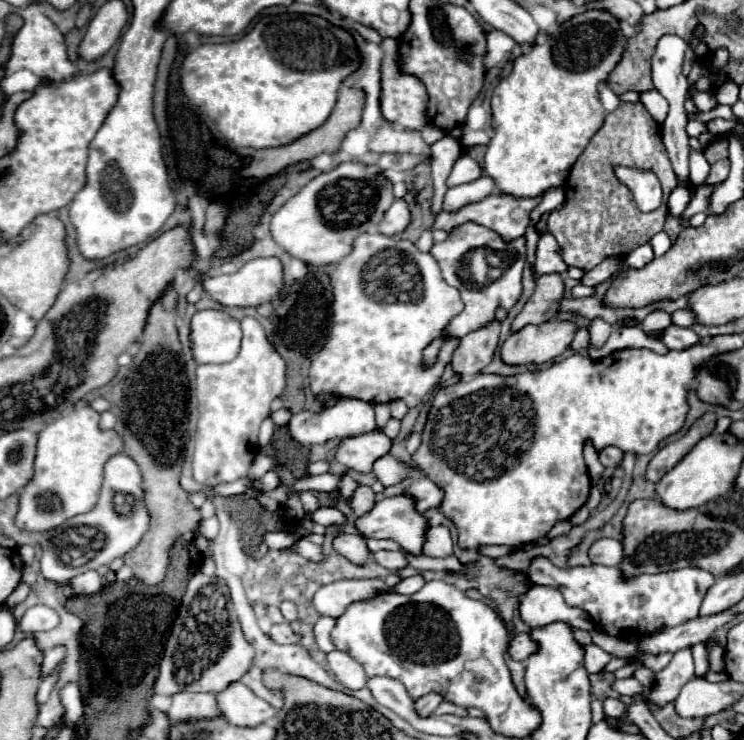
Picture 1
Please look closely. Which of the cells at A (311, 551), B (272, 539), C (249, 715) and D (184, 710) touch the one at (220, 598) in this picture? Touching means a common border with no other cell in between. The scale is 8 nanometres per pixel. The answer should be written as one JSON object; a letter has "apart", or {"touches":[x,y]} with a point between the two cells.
{"A":"apart","B":"apart","C":{"touches":[228,686]},"D":{"touches":[196,692]}}

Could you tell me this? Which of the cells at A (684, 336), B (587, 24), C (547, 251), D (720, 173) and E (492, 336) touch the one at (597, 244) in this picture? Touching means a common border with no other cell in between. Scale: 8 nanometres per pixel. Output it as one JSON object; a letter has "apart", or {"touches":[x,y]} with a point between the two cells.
{"A":"apart","B":{"touches":[584,149]},"C":{"touches":[560,246]},"D":"apart","E":"apart"}

